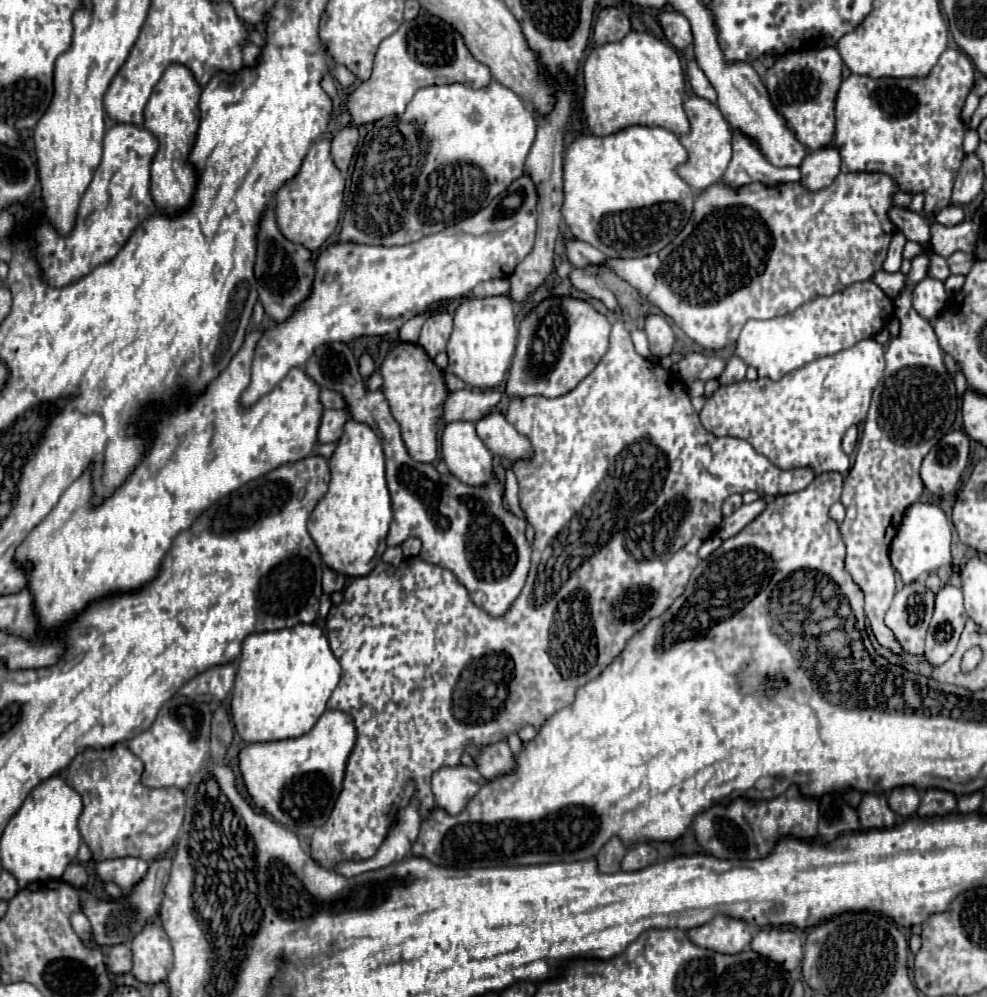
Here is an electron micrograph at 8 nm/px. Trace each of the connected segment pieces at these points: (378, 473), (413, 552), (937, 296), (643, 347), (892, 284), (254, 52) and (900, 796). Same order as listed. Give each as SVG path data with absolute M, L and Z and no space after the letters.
M351 418L349 422L345 422L345 430L343 430L341 438L337 440L333 456L329 458L327 464L329 464L331 480L329 480L325 496L317 502L315 510L311 512L309 534L319 548L323 562L331 570L341 572L351 578L365 576L375 568L377 558L385 552L385 536L389 532L389 524L393 518L391 498L389 498L389 490L387 490L387 482L385 482L385 458L383 458L381 440L369 426Z
M409 538L409 540L405 540L405 542L401 544L401 548L403 548L403 554L405 554L407 558L419 556L419 552L421 552L421 542L419 542L417 538Z
M929 276L923 278L913 290L913 308L925 320L935 318L941 312L941 308L945 306L945 300L947 300L947 294L945 294L943 282L929 278Z
M634 330L631 332L631 338L634 343L635 350L644 358L652 359L650 350L649 350L649 344L648 339L644 331L642 330Z
M879 270L877 274L873 274L871 280L873 280L877 286L881 286L881 290L885 290L885 294L889 294L891 298L895 298L895 296L903 290L903 286L905 286L905 276L903 276L901 272L889 274L889 272L885 272L885 270Z
M245 44L245 48L243 48L243 62L247 64L247 68L255 66L259 62L259 58L261 58L261 50L255 44Z
M899 786L899 788L893 788L893 790L889 792L887 800L889 800L891 810L893 810L895 814L903 816L903 818L913 816L913 814L917 812L919 802L921 802L919 792L917 792L917 788L913 788L913 786Z

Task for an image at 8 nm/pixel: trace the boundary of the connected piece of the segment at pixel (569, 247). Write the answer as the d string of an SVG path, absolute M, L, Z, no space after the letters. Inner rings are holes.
M561 236L561 238L565 244L565 254L573 266L583 268L587 264L603 264L607 260L607 256L601 254L597 248L585 244L577 238L565 238L565 236Z

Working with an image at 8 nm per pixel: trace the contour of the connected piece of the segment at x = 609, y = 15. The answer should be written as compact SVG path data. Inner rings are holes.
M607 6L597 16L597 22L593 28L593 40L597 46L617 42L629 30L631 30L631 26L629 26L629 20L625 18L625 14L615 6Z

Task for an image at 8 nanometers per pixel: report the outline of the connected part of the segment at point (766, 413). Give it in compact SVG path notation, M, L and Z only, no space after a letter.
M873 338L861 340L857 342L857 346L809 362L807 366L783 376L777 382L769 378L757 378L755 382L741 380L719 386L719 390L711 398L707 398L701 410L701 424L705 426L707 432L715 436L735 436L747 440L755 448L755 452L767 456L781 470L811 468L815 474L823 472L845 474L849 470L849 456L843 452L841 440L849 426L865 420L873 390L883 376L883 368L885 368L883 346Z

